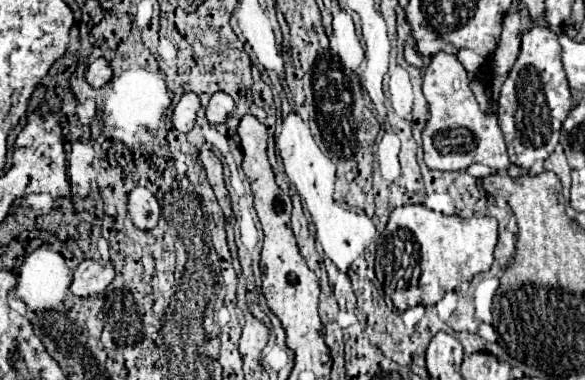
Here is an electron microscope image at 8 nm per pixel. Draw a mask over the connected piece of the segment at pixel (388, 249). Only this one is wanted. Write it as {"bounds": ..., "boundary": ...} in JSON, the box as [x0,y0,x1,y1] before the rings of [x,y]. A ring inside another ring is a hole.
{"bounds":[377,204,497,312],"boundary":[[[423,204],[395,208],[377,240],[377,262],[385,270],[385,294],[399,312],[417,304],[433,306],[447,290],[459,290],[475,274],[489,270],[497,244],[497,220],[489,216],[445,216]]]}

